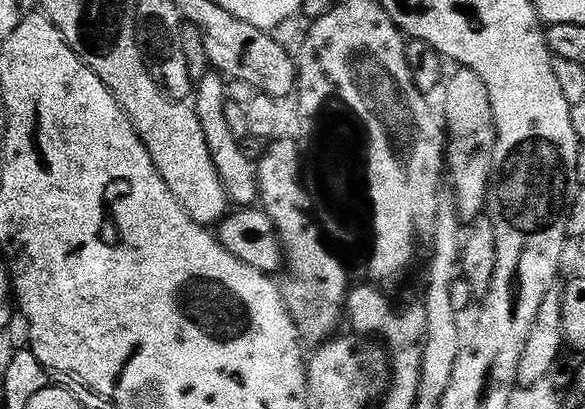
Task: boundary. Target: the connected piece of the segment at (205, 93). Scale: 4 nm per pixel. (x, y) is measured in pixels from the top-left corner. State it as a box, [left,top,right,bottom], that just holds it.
[194,70,259,207]

